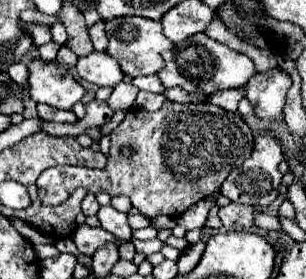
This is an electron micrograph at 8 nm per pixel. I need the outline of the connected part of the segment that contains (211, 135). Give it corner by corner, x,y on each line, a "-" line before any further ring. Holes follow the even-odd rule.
164,101
164,105
158,111
144,111
144,109
130,109
124,117
124,121
110,133
110,157
108,163
102,171
92,171
88,167
50,167
46,169
36,185
38,185
38,195
46,205
60,205
64,203
70,193
78,187
88,189
90,193
106,191
112,197
116,195
126,195
132,199
132,205
146,217
156,217
156,215
168,215
176,219
182,215
188,207
198,203
200,199
212,195
214,191
220,189
224,179
230,175
232,169
242,165
246,157
250,157
254,149
254,135
246,121
238,113
224,111
212,103
172,103
-
130,147
132,155
122,157
122,149

